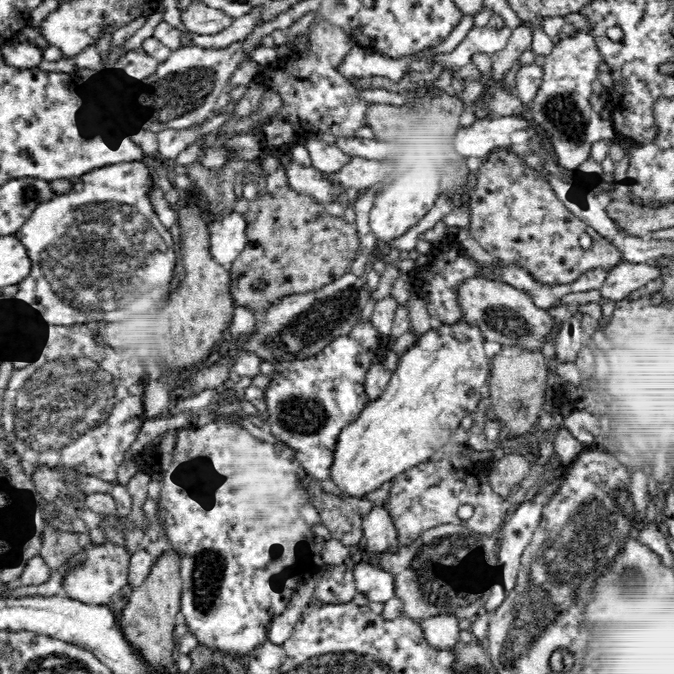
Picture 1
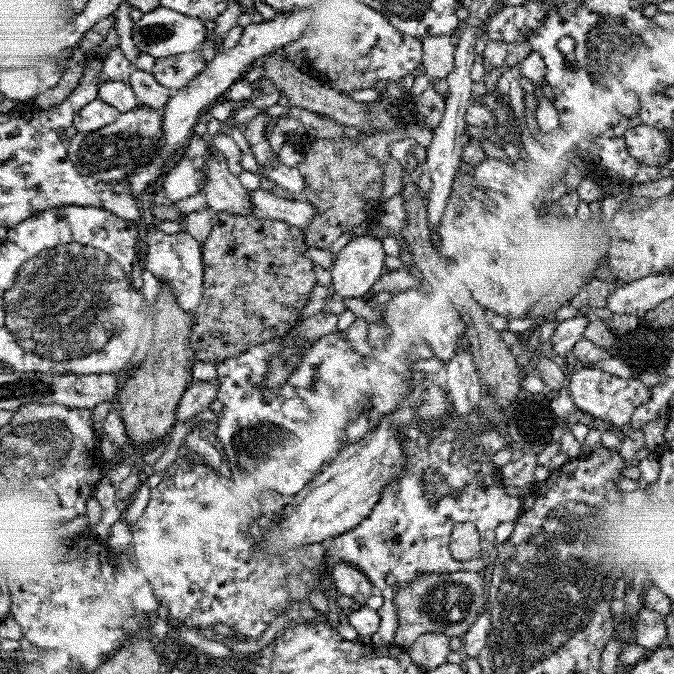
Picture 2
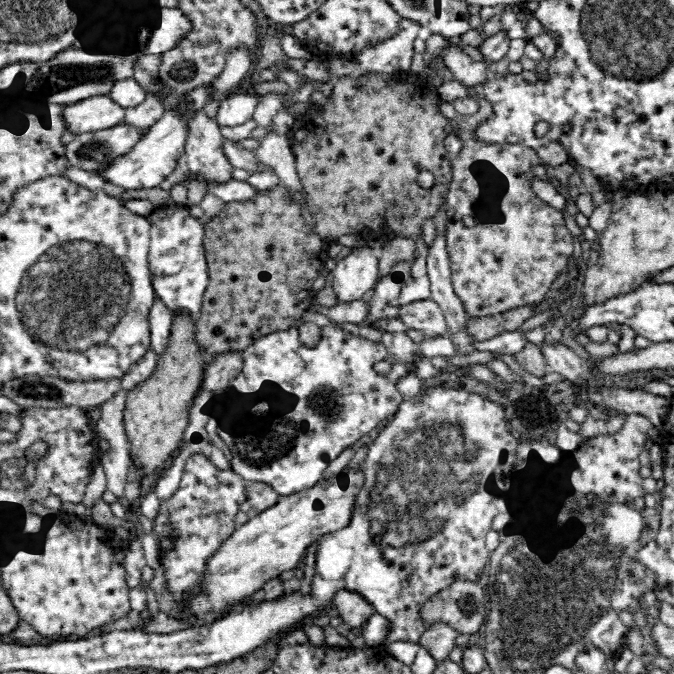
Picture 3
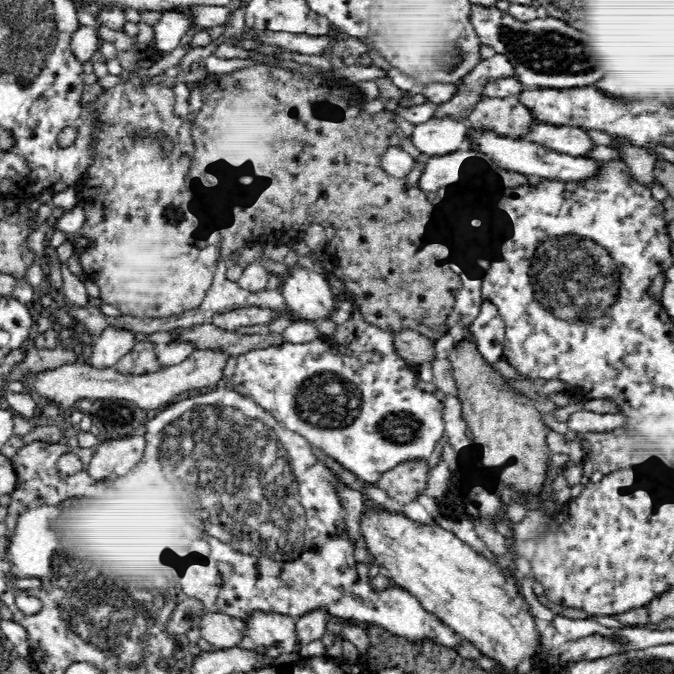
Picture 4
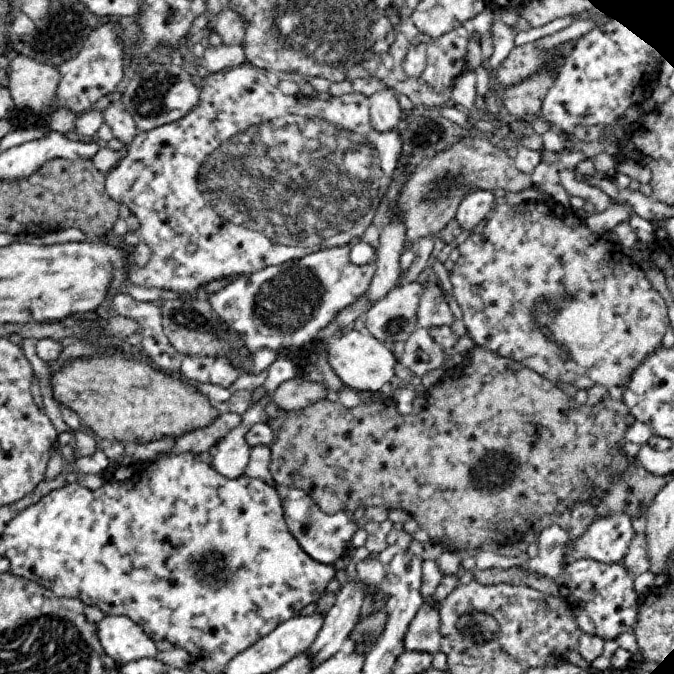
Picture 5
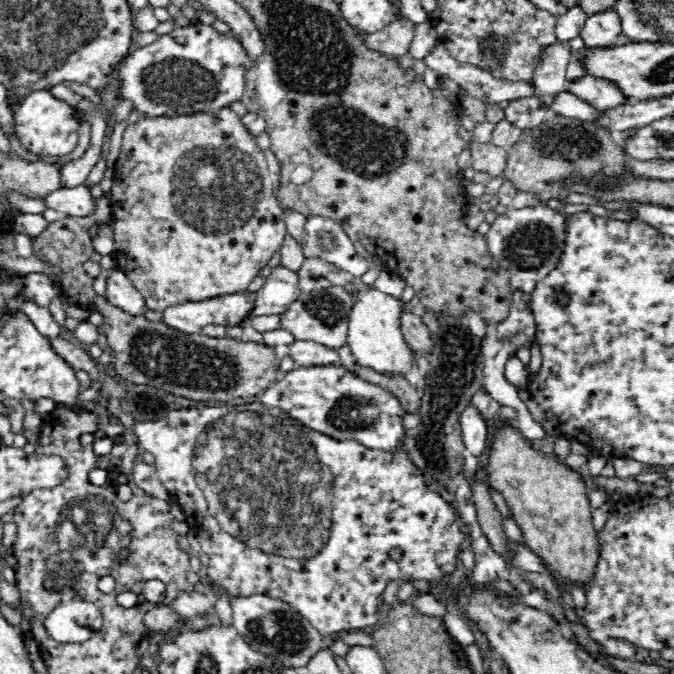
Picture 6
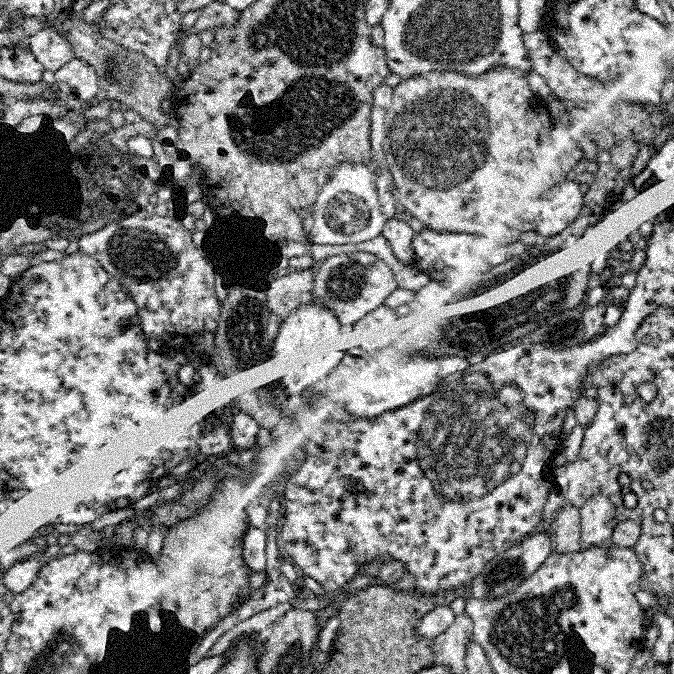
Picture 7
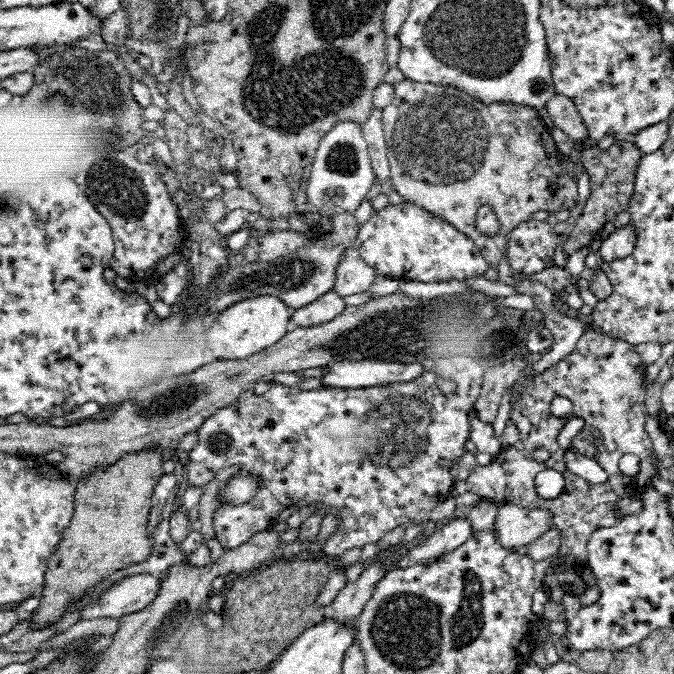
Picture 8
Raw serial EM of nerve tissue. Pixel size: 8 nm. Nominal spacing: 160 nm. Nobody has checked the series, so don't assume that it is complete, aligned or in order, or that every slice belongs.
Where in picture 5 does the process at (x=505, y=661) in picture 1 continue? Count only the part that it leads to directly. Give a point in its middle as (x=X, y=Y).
(x=345, y=13)

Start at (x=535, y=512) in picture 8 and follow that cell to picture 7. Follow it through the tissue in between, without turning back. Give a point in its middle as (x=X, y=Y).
(x=599, y=520)

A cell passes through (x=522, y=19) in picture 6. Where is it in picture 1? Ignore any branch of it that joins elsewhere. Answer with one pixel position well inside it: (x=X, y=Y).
(x=201, y=20)

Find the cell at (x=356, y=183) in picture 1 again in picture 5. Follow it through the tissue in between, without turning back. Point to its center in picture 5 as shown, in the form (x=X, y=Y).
(x=337, y=624)

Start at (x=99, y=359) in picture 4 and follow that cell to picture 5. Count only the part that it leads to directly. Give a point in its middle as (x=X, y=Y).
(x=475, y=208)

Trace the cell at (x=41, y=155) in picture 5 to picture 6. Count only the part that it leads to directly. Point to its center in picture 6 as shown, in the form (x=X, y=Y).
(x=362, y=663)

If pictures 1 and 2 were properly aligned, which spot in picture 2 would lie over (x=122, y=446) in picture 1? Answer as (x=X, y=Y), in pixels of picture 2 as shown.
(x=89, y=493)

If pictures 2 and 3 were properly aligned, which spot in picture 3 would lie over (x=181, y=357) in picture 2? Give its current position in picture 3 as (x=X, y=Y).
(x=185, y=353)

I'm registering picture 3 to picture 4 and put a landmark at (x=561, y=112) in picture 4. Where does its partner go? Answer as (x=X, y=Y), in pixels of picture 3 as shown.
(x=79, y=127)

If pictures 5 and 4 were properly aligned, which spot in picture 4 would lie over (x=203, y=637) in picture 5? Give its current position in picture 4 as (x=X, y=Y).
(x=629, y=236)

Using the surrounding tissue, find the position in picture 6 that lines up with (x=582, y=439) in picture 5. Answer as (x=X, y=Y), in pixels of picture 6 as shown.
(x=294, y=100)

